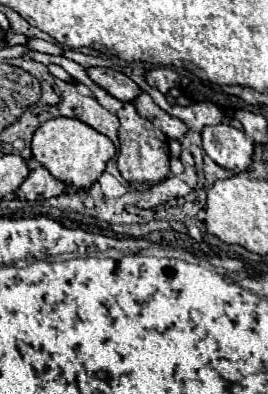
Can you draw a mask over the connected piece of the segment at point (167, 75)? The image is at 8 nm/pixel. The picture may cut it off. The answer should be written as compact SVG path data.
M159 66L159 68L153 68L145 74L145 80L149 86L155 86L161 94L167 94L167 90L171 90L173 86L179 84L179 76L173 68L165 68L165 66Z

